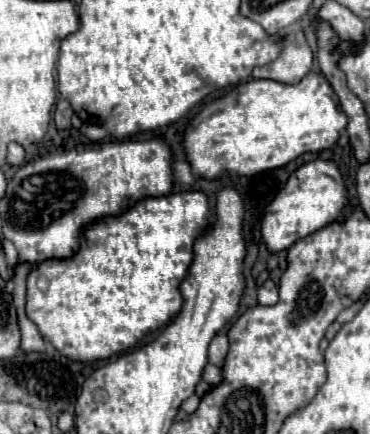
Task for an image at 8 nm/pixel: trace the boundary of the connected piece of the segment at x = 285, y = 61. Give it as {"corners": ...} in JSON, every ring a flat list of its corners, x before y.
{"corners":[[289,30,283,52,277,60,253,70,253,78,269,78,283,84,297,84,311,70,313,54,301,30]]}

